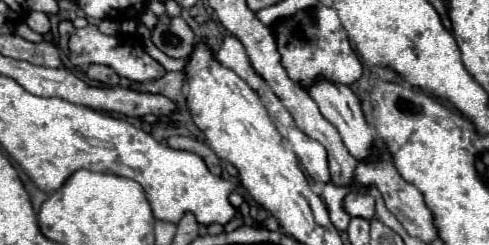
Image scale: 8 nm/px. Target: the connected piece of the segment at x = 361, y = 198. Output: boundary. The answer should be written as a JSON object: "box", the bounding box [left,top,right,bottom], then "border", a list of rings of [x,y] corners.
{"box":[345,192,375,220],"border":[[[351,192],[345,198],[345,210],[351,216],[359,216],[359,218],[367,218],[371,220],[375,216],[375,198],[369,194],[359,194],[359,192]]]}

